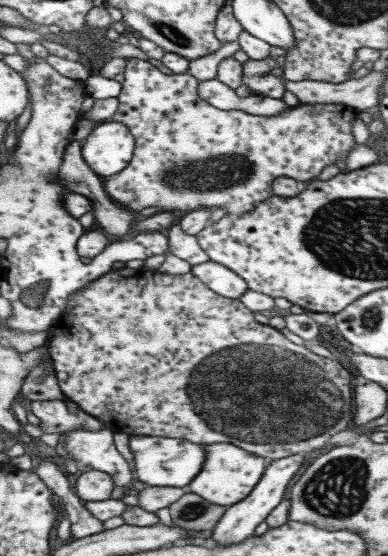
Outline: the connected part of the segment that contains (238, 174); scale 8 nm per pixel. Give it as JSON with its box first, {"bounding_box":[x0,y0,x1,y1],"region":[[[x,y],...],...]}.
{"bounding_box":[102,60,356,215],"region":[[[127,60],[122,76],[117,109],[109,120],[126,125],[135,143],[126,168],[102,181],[108,198],[129,211],[155,206],[158,212],[171,210],[177,215],[200,208],[224,208],[226,213],[242,214],[272,196],[271,184],[276,177],[314,179],[324,166],[338,159],[344,161],[354,144],[350,126],[356,109],[351,106],[297,104],[280,114],[263,117],[242,110],[218,110],[199,97],[193,76],[164,74],[144,60]]]}

